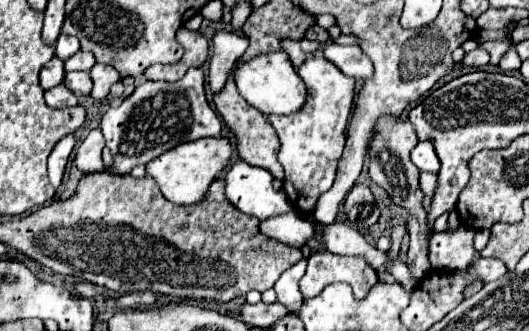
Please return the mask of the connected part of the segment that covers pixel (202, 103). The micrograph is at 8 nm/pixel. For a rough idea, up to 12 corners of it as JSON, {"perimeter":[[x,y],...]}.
{"perimeter":[[204,72],[142,82],[100,130],[114,174],[220,136]]}

